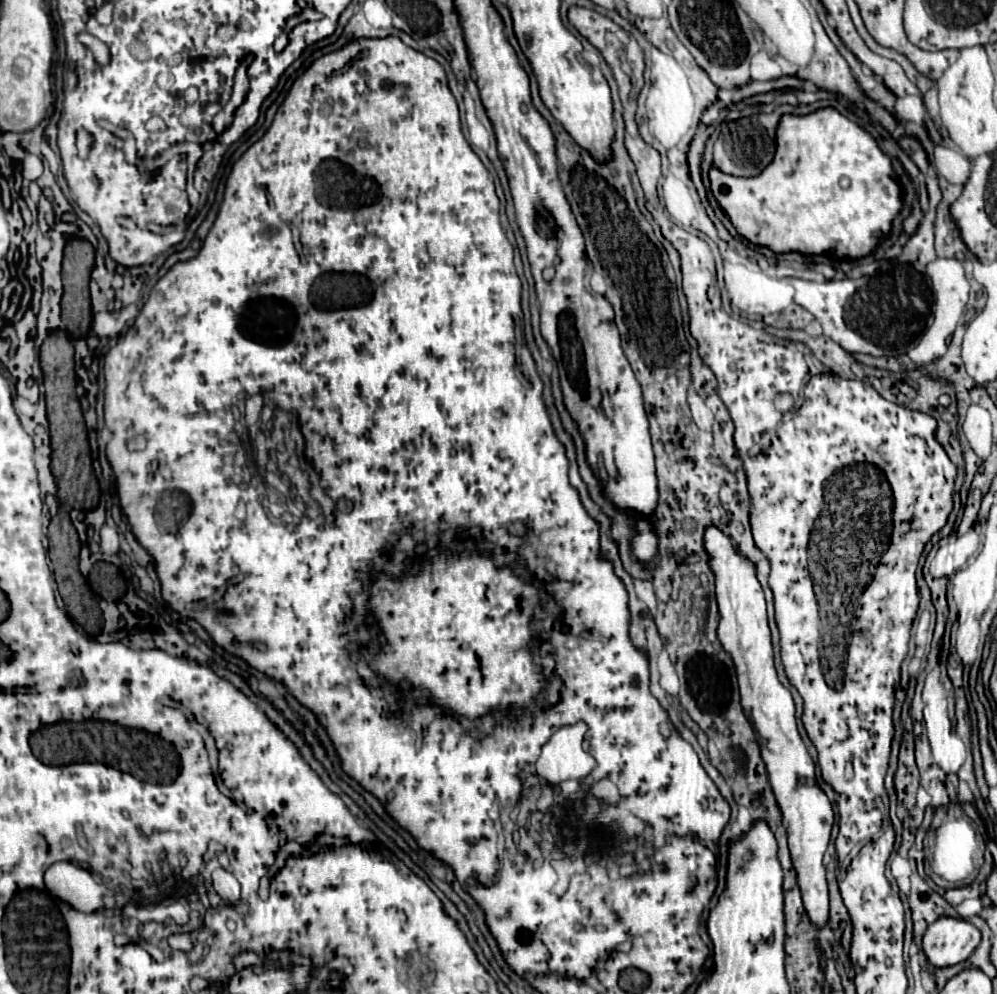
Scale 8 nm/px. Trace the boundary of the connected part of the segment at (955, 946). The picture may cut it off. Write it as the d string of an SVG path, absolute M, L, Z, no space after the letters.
M941 917L923 935L923 951L931 965L949 967L965 961L981 943L981 931L967 919Z

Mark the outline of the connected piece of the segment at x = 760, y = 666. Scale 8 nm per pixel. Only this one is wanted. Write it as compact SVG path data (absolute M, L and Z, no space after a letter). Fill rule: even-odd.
M709 525L705 529L703 541L705 551L709 555L709 567L715 575L715 597L721 615L717 639L735 661L741 703L751 709L749 715L753 721L757 743L761 747L761 757L767 765L769 783L773 787L777 805L783 813L783 823L789 837L789 851L793 867L797 871L805 911L813 923L825 925L829 917L829 895L823 853L829 845L829 835L835 817L827 795L817 787L815 763L809 757L807 747L797 731L795 705L791 693L779 683L773 667L771 631L767 623L763 589L757 579L757 569L753 561L739 553L737 543L729 535L725 535L717 525Z

